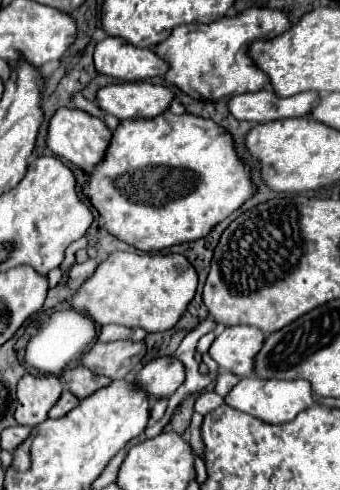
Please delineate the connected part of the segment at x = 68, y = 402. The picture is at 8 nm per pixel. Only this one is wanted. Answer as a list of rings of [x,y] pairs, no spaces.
[[[64,390],[62,396],[60,396],[60,400],[56,402],[56,406],[48,412],[48,418],[62,418],[62,416],[66,416],[72,408],[78,406],[78,402],[80,400],[76,396],[72,396],[68,390]]]

